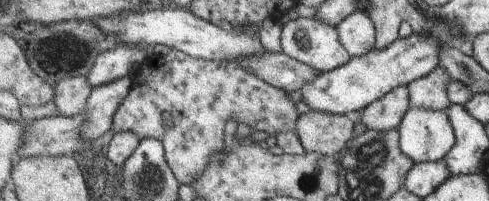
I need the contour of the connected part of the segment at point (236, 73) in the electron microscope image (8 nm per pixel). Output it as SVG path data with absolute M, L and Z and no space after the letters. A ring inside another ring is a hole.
M170 49L169 53L166 55L152 54L148 57L136 70L136 73L132 76L133 85L130 91L130 94L126 97L126 100L122 103L120 109L118 109L117 116L114 117L114 122L112 122L112 132L115 135L116 132L128 132L132 130L134 134L138 134L140 140L146 140L146 138L155 138L163 142L165 148L165 155L167 161L170 163L176 178L180 184L190 184L196 182L198 178L202 178L202 174L209 169L210 162L213 161L214 154L222 154L222 148L224 148L224 130L226 130L226 121L230 118L234 120L241 121L242 124L247 125L251 128L251 131L260 131L267 132L268 134L275 134L277 137L279 134L285 132L297 132L298 130L298 121L301 120L301 114L296 111L296 103L292 102L288 98L288 92L282 90L276 86L272 86L269 82L266 82L265 79L258 78L258 75L254 74L253 71L248 70L246 66L241 66L235 62L208 62L208 60L202 60L185 52L182 52L178 49ZM170 112L172 116L172 126L166 126L162 124L162 114Z

